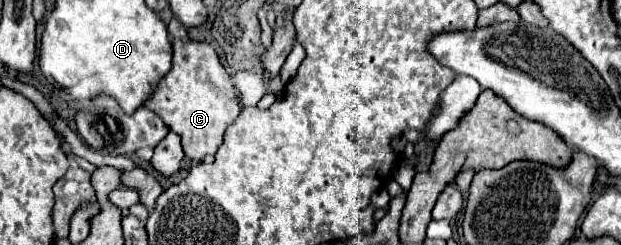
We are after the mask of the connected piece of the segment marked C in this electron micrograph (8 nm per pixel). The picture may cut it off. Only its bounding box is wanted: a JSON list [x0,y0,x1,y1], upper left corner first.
[144,39,240,161]

